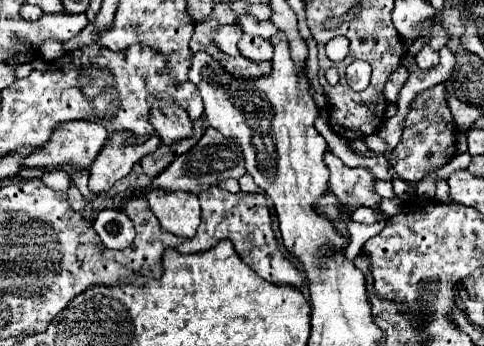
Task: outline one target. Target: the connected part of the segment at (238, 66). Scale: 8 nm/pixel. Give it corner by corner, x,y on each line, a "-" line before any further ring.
213,44
205,48
205,52
215,58
233,78
243,78
243,80
253,80
253,78
261,78
261,76
269,76
271,72
271,62
261,62
261,66
257,66
257,62
249,62
247,58
241,58
241,56
227,56
227,54
221,54
221,50
217,50

